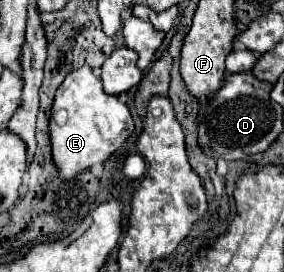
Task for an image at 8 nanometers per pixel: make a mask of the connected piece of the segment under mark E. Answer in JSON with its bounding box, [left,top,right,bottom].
[49,65,135,179]

